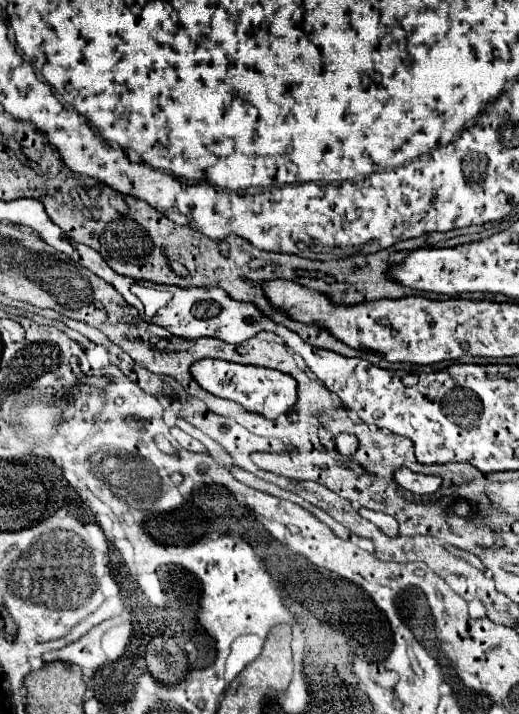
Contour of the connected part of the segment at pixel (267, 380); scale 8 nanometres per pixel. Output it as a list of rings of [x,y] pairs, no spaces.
[[[202,359],[190,367],[192,377],[198,381],[202,389],[208,393],[220,397],[220,399],[230,399],[240,403],[246,411],[258,413],[270,421],[276,421],[280,415],[286,415],[290,407],[296,403],[298,393],[296,393],[296,381],[292,381],[290,375],[276,371],[276,369],[266,369],[266,367],[254,367],[254,365],[240,365],[240,363],[228,363],[222,359]]]

